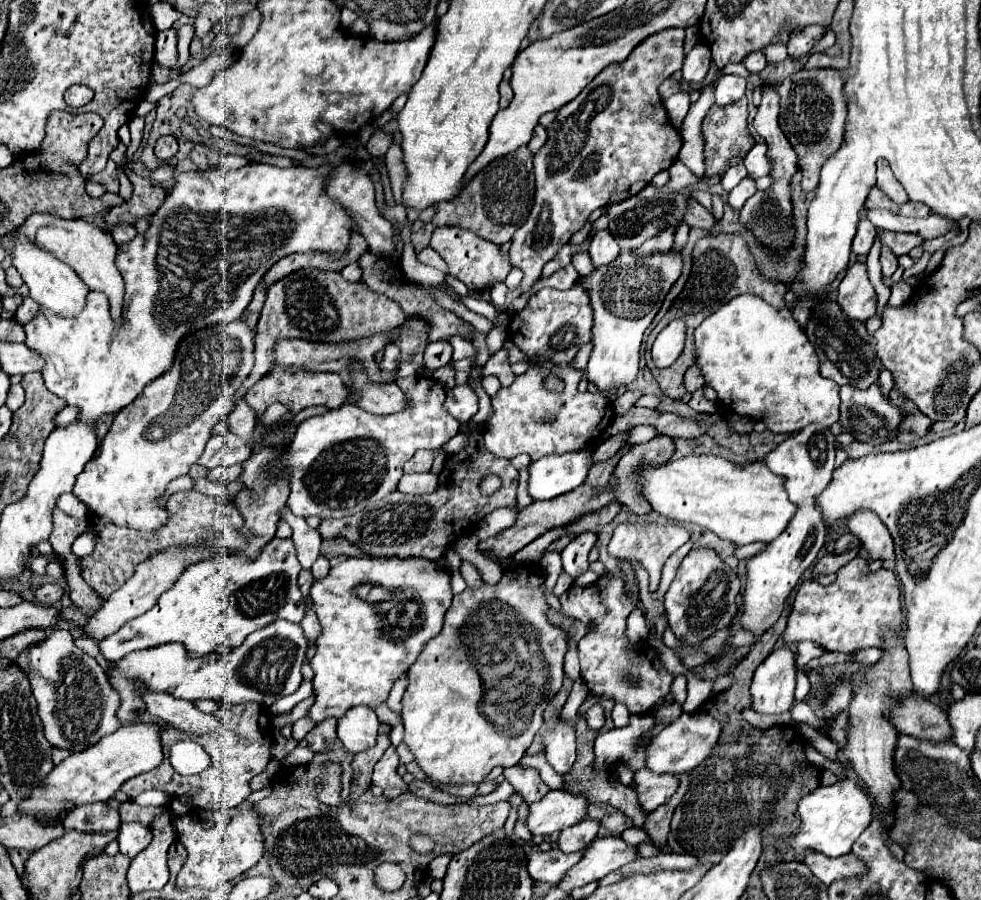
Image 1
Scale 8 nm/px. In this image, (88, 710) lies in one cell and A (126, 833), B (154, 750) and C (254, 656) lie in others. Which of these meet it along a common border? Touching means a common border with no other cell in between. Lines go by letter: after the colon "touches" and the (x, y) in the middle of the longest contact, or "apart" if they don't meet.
A: apart
B: touches (97, 741)
C: touches (118, 695)

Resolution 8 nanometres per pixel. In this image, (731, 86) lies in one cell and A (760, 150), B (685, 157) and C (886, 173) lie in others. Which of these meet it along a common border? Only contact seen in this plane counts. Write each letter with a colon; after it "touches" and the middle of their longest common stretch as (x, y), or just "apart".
A: apart
B: touches (713, 94)
C: apart

